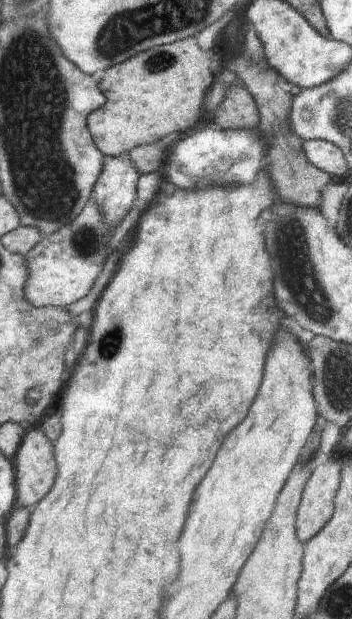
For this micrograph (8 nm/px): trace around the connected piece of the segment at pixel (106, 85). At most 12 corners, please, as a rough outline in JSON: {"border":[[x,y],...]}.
{"border":[[192,36],[105,70],[98,150],[190,130],[215,81]]}

